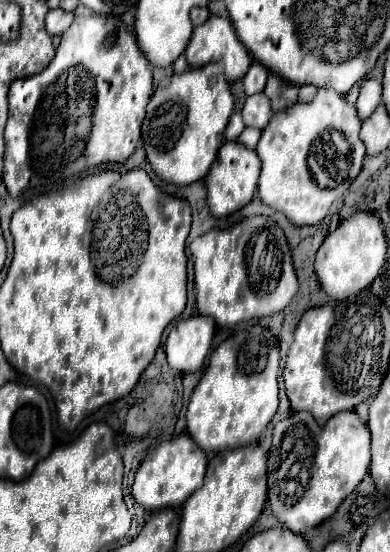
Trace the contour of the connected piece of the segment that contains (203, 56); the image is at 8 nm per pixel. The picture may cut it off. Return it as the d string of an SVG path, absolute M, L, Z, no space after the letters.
M209 16L209 20L205 24L201 24L199 28L193 30L187 50L185 50L185 56L187 56L189 66L195 66L195 68L203 66L203 64L211 64L211 62L223 64L223 70L225 70L225 76L229 82L245 76L247 68L251 66L251 56L249 56L247 48L239 42L231 20L221 18L221 16Z

